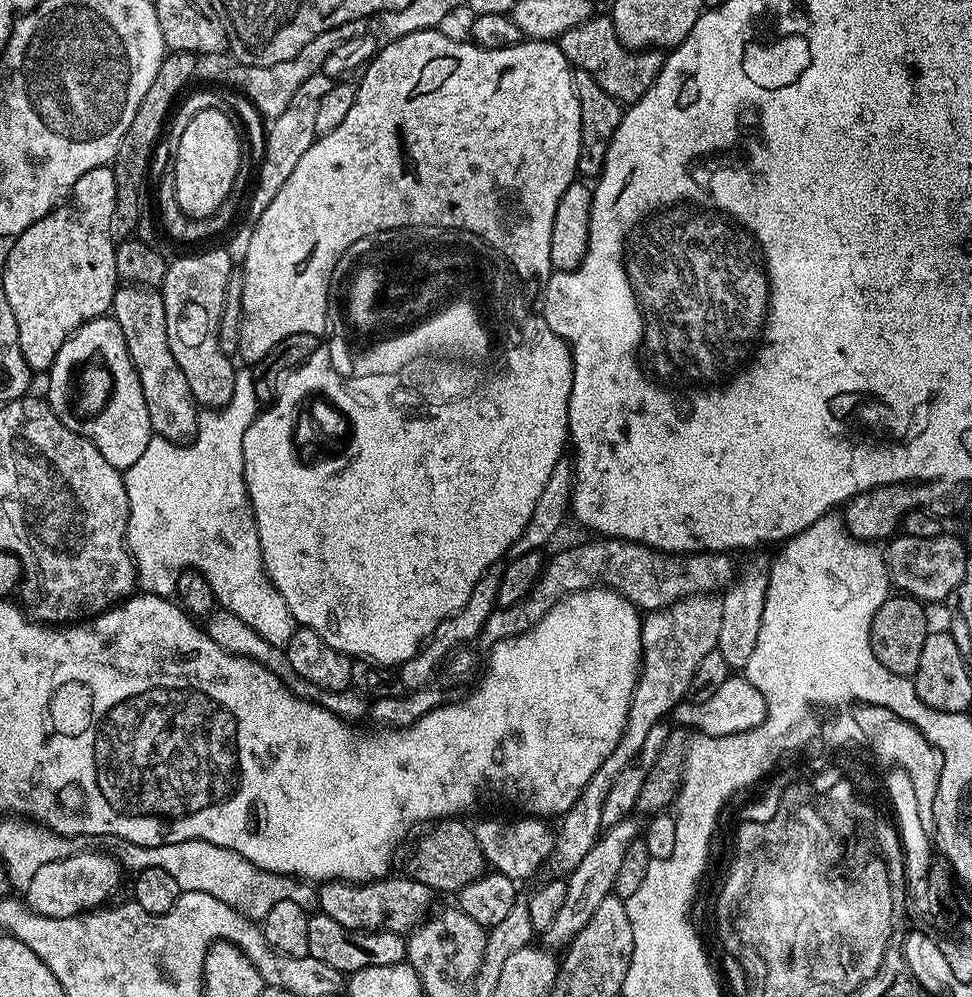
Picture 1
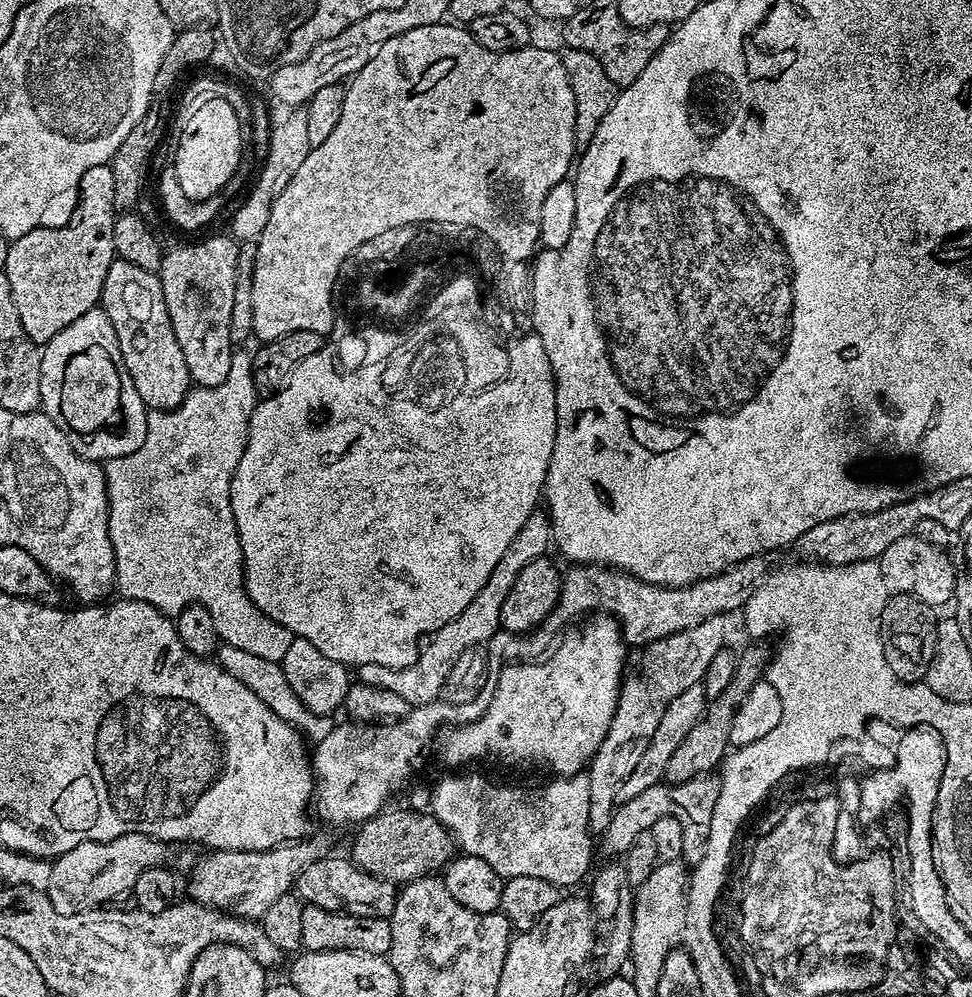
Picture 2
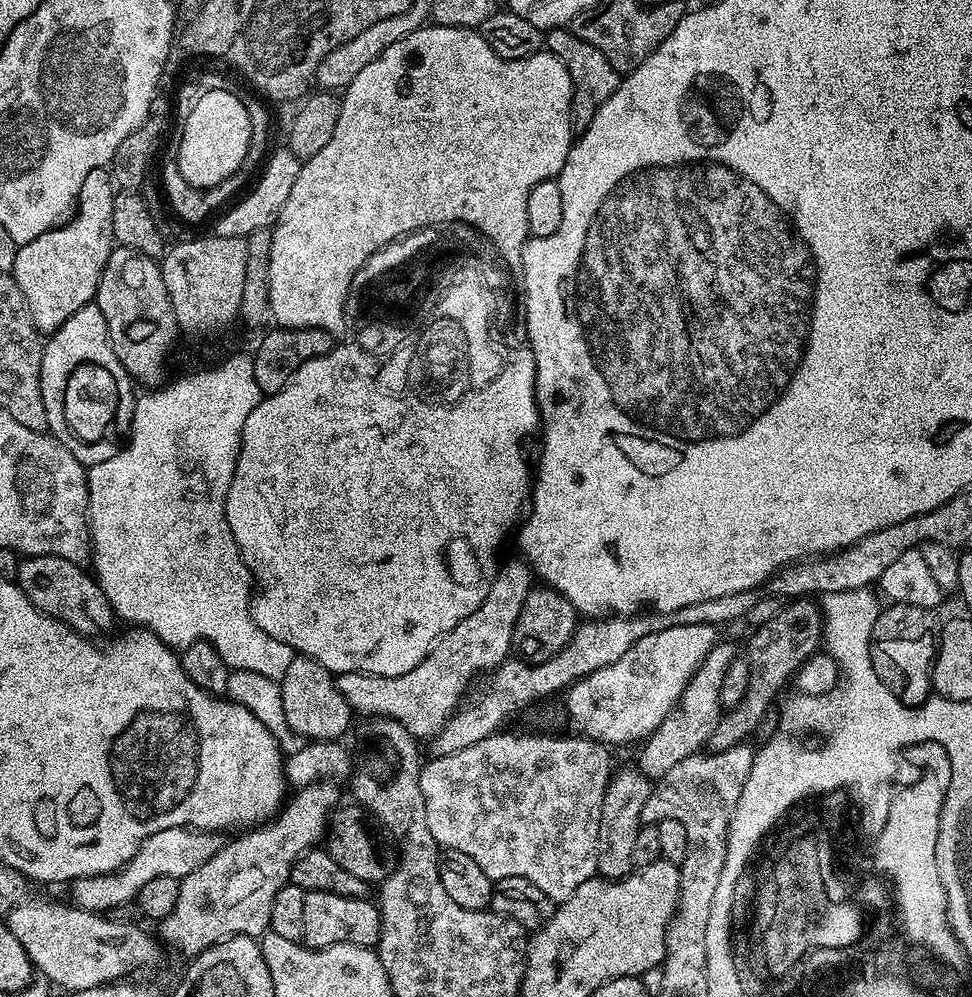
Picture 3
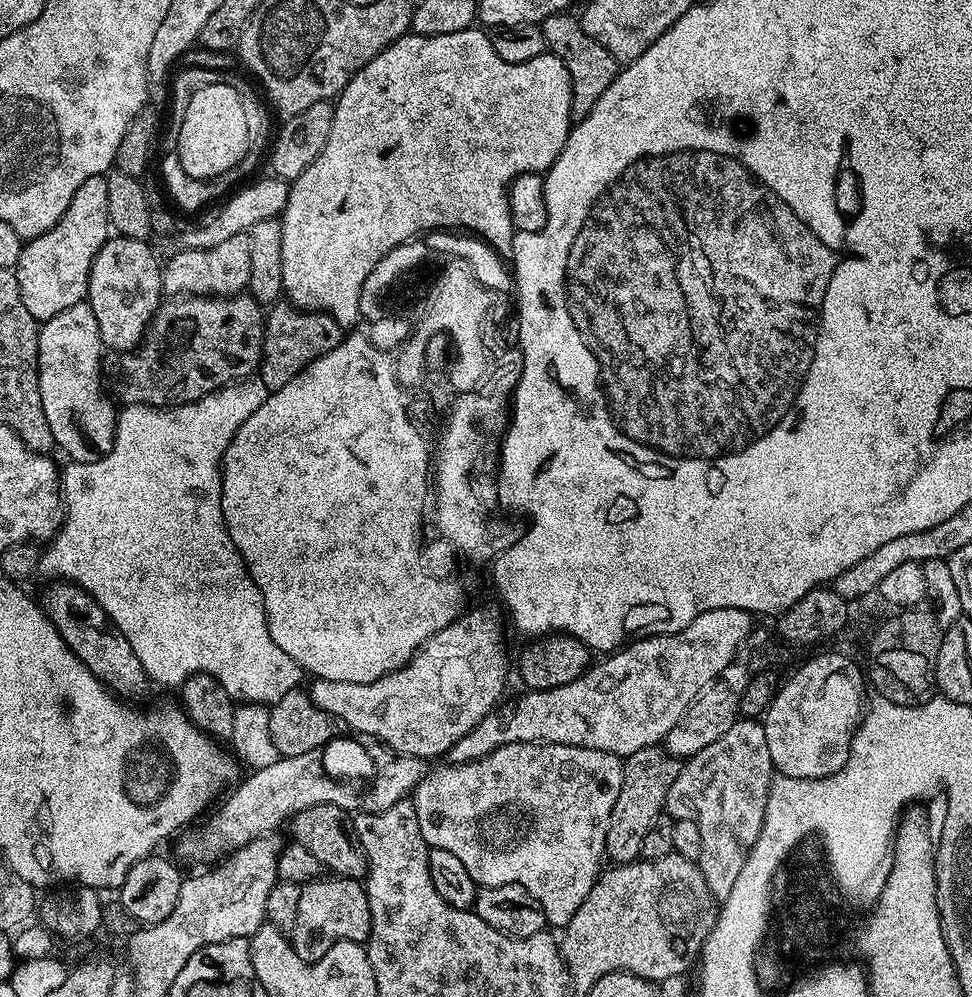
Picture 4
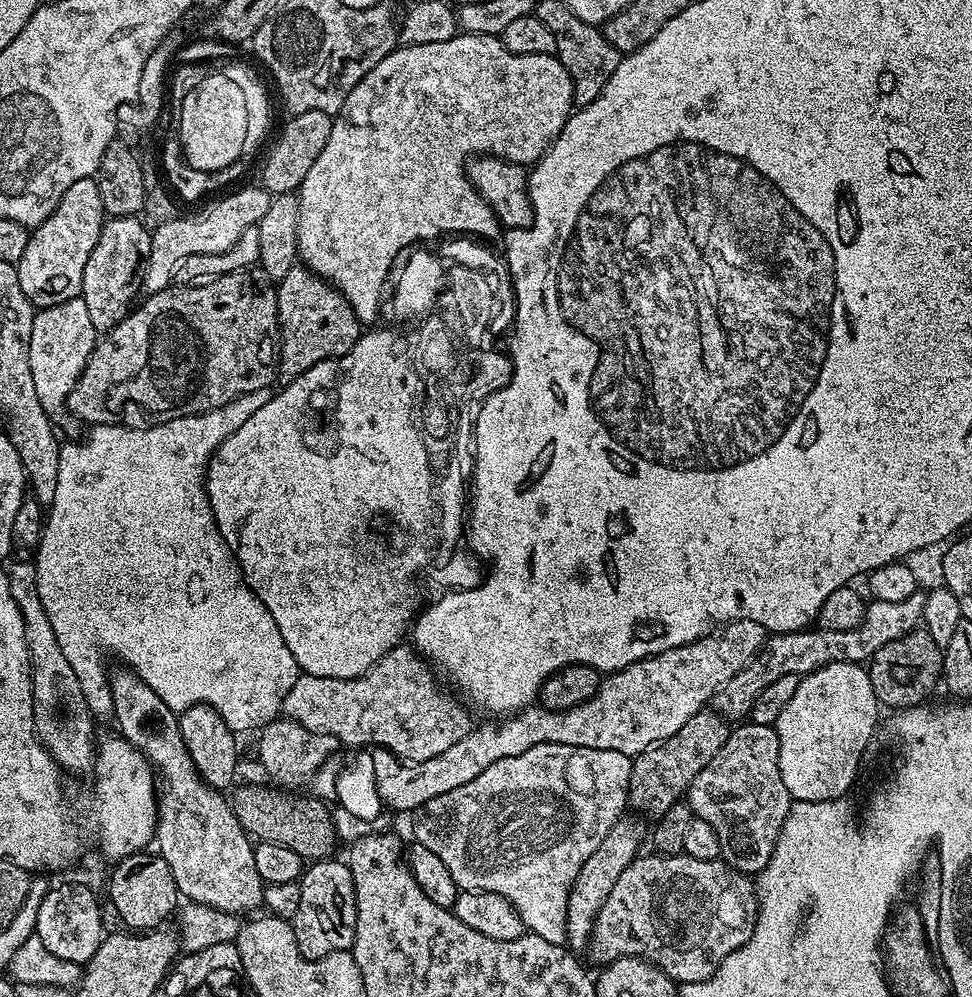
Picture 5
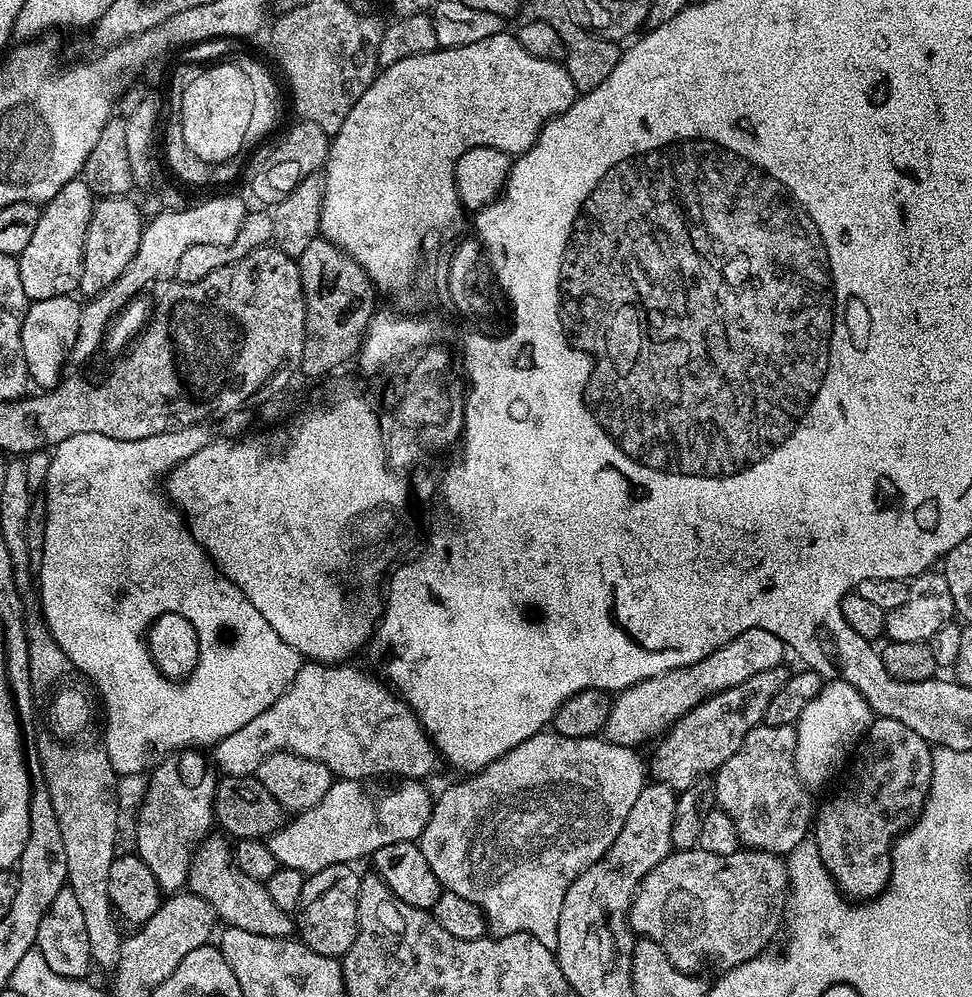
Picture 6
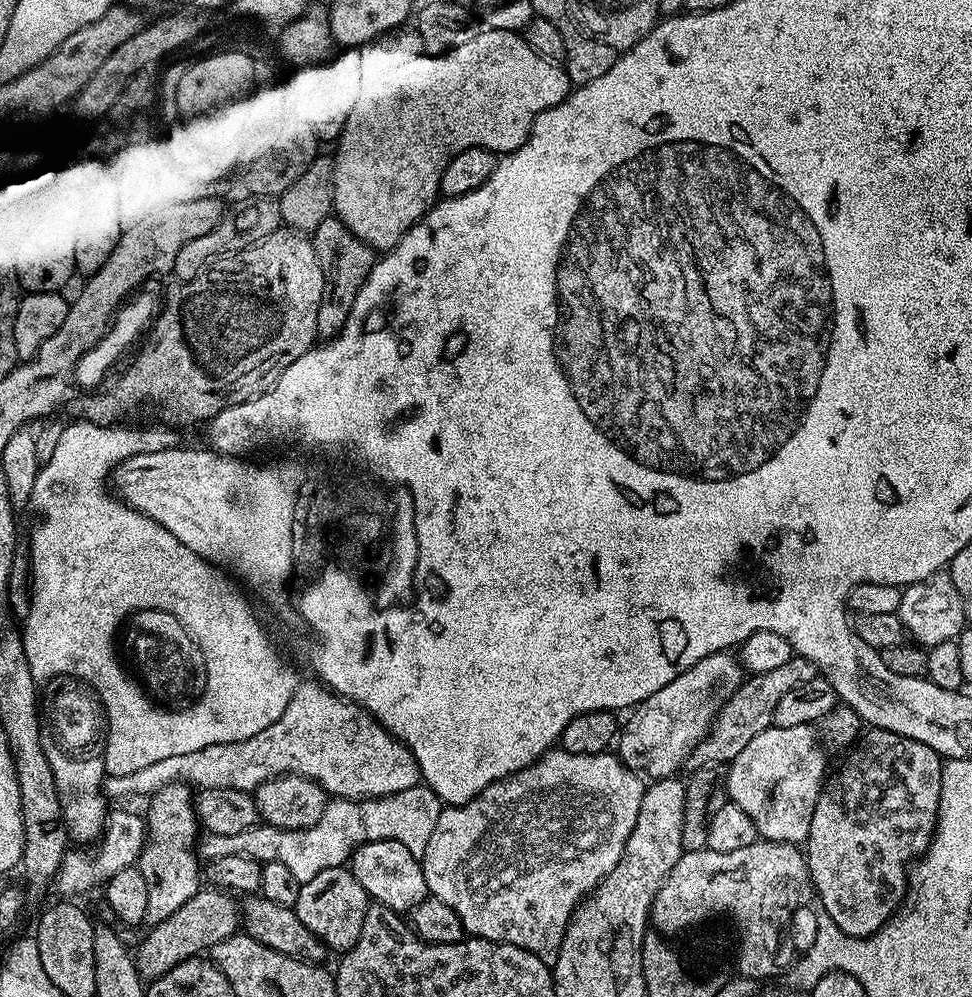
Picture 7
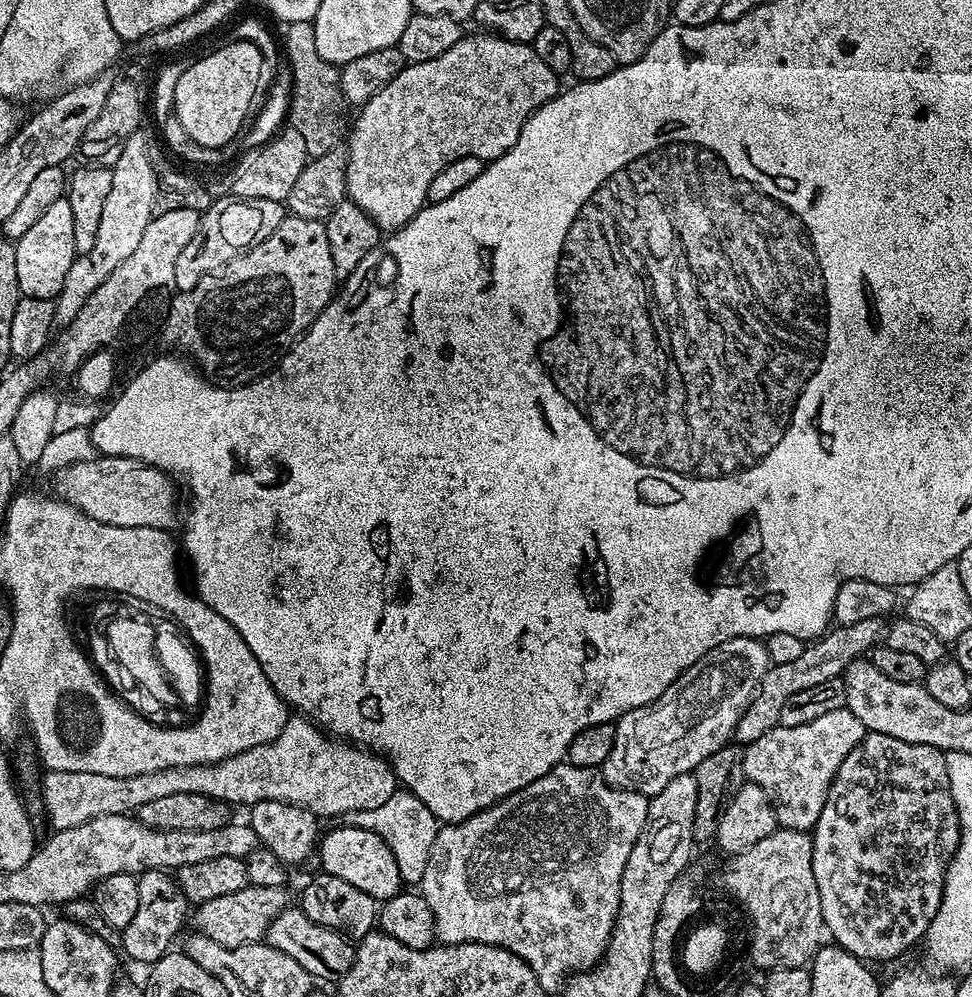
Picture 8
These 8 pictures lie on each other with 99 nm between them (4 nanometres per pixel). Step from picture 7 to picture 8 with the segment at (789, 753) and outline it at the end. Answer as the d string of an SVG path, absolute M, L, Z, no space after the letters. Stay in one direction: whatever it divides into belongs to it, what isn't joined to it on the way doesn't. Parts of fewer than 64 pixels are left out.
M846 706L822 714L822 718L806 722L806 726L777 726L744 748L744 775L772 801L779 827L808 832L815 828L818 814L822 814L838 766L864 735L862 722Z

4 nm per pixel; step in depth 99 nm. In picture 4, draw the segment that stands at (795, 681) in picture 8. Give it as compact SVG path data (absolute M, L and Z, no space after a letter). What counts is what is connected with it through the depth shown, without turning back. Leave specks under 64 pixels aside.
M653 746L634 750L624 760L622 774L622 790L618 790L618 798L614 802L614 810L610 810L610 826L606 830L604 855L613 865L633 864L641 859L642 838L650 834L650 826L664 812L666 794L670 786L674 786L674 778L678 778L681 761L663 747Z

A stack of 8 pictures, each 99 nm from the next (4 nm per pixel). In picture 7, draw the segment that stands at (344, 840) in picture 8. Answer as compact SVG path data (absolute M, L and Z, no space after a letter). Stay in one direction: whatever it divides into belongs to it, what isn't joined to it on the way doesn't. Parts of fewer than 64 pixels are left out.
M371 840L360 845L350 857L350 867L354 878L362 882L362 890L375 903L385 904L401 914L409 913L428 897L424 869L421 861L402 842L393 840Z

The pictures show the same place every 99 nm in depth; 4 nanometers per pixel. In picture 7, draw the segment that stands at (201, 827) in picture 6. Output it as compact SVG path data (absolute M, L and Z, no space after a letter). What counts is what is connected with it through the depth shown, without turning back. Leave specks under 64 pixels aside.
M179 782L167 784L162 786L162 790L153 792L147 804L146 839L140 852L138 867L142 878L146 878L145 921L154 925L174 914L178 906L184 906L186 902L190 902L190 898L194 898L196 892L201 891L202 864L197 853L193 851L198 844L198 821L193 789Z

